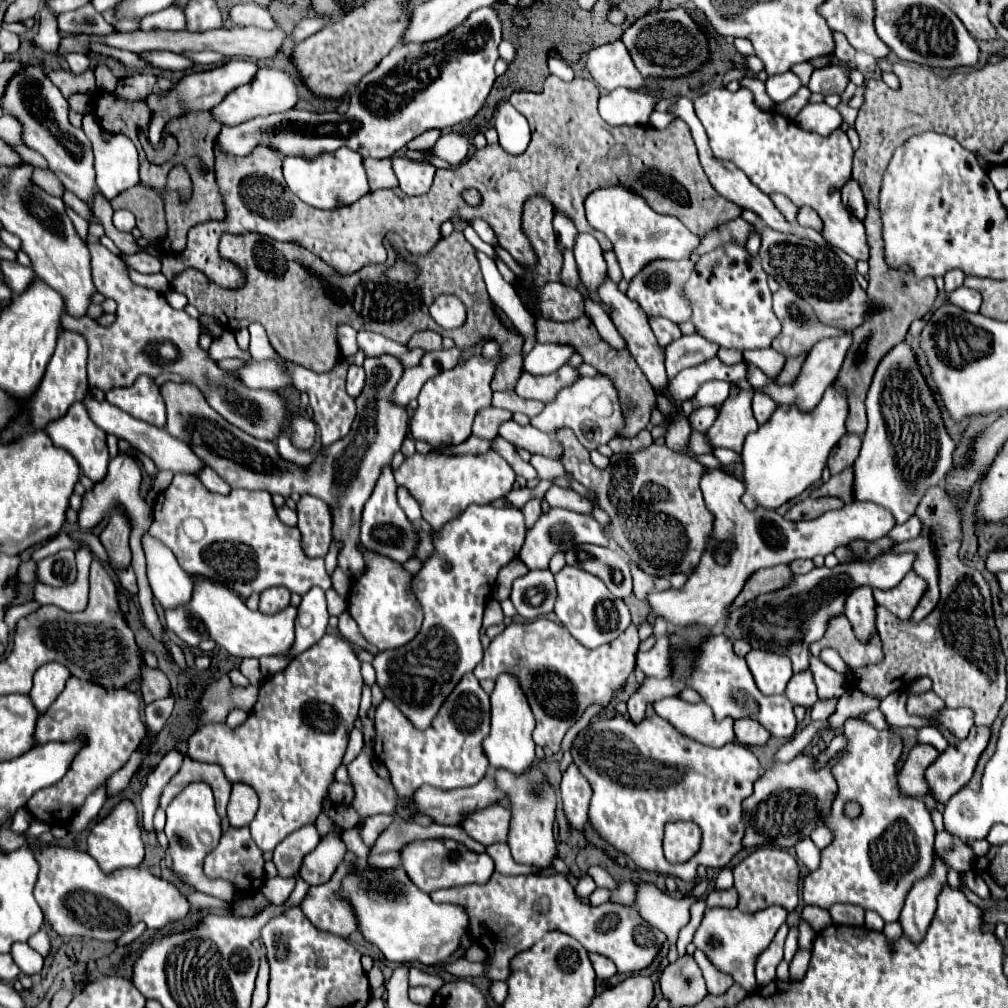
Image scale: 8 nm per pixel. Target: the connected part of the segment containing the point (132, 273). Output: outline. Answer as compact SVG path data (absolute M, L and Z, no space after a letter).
M128 268L128 272L130 279L135 284L155 289L161 293L167 292L170 288L170 282L164 276L164 274L162 274L162 272L157 274L144 275L132 268Z

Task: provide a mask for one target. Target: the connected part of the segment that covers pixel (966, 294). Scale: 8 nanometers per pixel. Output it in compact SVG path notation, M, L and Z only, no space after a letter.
M964 286L952 292L949 296L949 300L956 302L956 306L960 306L962 310L968 310L968 312L978 312L980 306L982 306L981 294L976 290Z

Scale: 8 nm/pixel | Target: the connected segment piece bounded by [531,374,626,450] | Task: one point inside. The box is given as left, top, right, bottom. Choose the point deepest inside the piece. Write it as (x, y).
(591, 408)

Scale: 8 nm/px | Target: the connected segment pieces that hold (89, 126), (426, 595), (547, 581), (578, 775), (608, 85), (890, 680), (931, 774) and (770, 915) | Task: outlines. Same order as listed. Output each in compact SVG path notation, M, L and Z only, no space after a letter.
M86 112L84 114L84 120L82 120L82 128L84 132L88 132L88 138L94 146L94 168L96 168L96 184L98 188L102 190L102 194L106 198L114 198L118 196L122 190L128 190L132 188L134 184L140 182L140 176L138 176L138 152L136 152L136 146L134 142L124 136L124 134L114 134L110 140L104 140L100 136L100 124L96 120L94 114Z
M478 504L468 506L458 518L450 520L440 530L432 532L434 552L430 554L430 558L422 562L422 568L418 570L418 574L412 576L412 582L410 582L412 584L410 590L424 610L422 630L412 642L404 644L402 648L378 652L372 662L376 670L376 680L380 688L384 690L384 696L392 698L392 702L418 728L426 728L432 722L444 698L454 690L460 678L466 672L472 672L476 664L480 662L482 658L480 628L482 628L484 608L492 596L498 570L518 556L520 546L524 544L524 532L526 532L526 524L524 524L524 514L520 508L514 508L514 506L494 508L494 506L478 506Z
M530 570L526 576L518 578L512 586L510 600L514 602L518 614L526 620L534 620L554 610L558 592L554 574L546 570Z
M570 764L562 774L560 796L570 828L584 832L584 828L590 826L588 806L592 798L592 788L590 782L584 778L584 774L576 768L576 764Z
M622 40L590 50L586 56L586 68L592 74L592 78L608 92L620 86L628 86L628 88L644 86L644 78L636 70Z
M941 486L926 491L916 515L922 521L922 530L928 532L928 538L934 544L942 598L922 622L898 620L892 612L884 610L884 606L878 606L876 628L882 640L884 658L872 666L852 670L852 686L884 698L894 690L906 690L908 682L914 678L928 676L934 682L934 694L940 696L947 707L972 708L976 725L991 726L1006 700L1006 660L994 622L990 586L976 568L962 564L958 558L962 539L960 518Z
M974 726L970 734L954 746L948 746L932 766L928 766L924 778L928 782L930 794L936 802L946 804L952 794L968 784L974 766L986 748L990 738L990 728Z
M768 906L756 914L744 914L736 908L734 910L712 908L712 910L706 910L702 924L694 934L692 944L708 956L708 960L714 964L718 972L732 976L736 984L752 992L758 988L756 978L754 978L754 964L758 956L764 952L764 946L770 946L774 934L784 924L786 914L788 912L780 906Z

